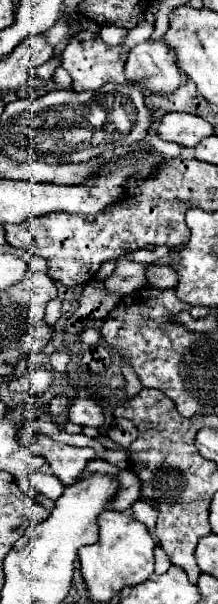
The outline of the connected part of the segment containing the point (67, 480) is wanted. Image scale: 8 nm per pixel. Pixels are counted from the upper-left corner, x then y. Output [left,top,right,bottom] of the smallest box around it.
[22,435,98,485]

